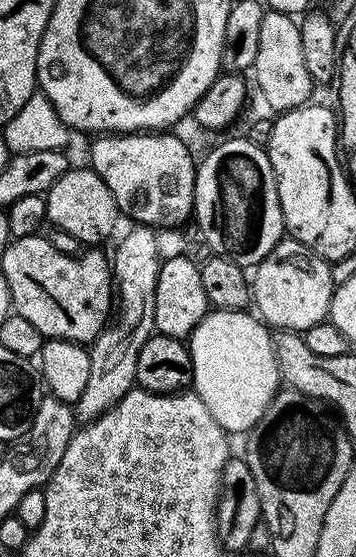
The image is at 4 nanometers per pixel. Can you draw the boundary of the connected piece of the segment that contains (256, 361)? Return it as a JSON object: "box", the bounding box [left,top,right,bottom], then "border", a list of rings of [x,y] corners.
{"box":[188,309,280,435],"border":[[[223,309],[207,312],[205,319],[194,328],[188,338],[194,368],[193,392],[197,393],[204,407],[208,407],[212,419],[216,419],[216,423],[220,423],[220,427],[230,435],[242,435],[250,430],[258,422],[260,415],[264,415],[264,411],[270,406],[280,388],[271,330],[257,316],[249,317],[248,314],[246,311],[237,313]]]}

